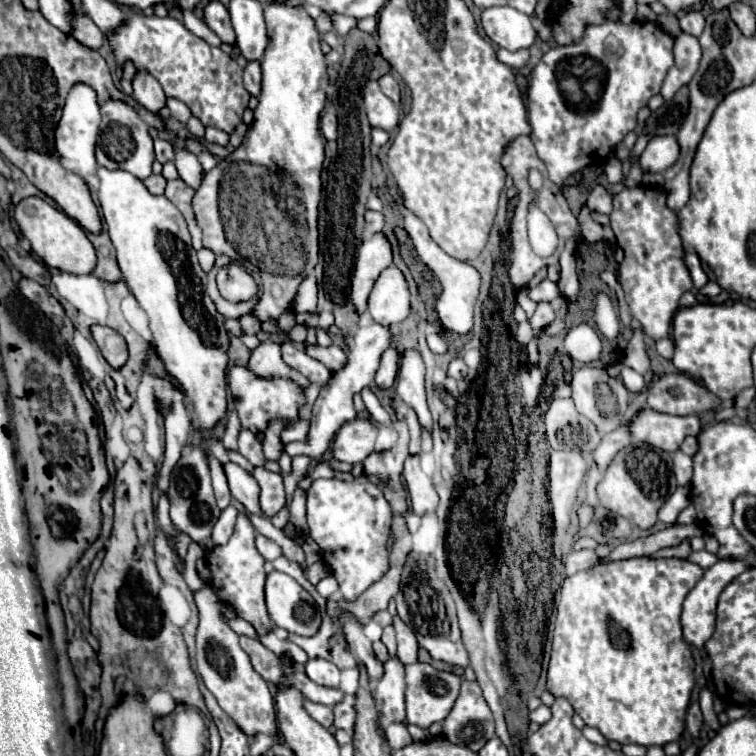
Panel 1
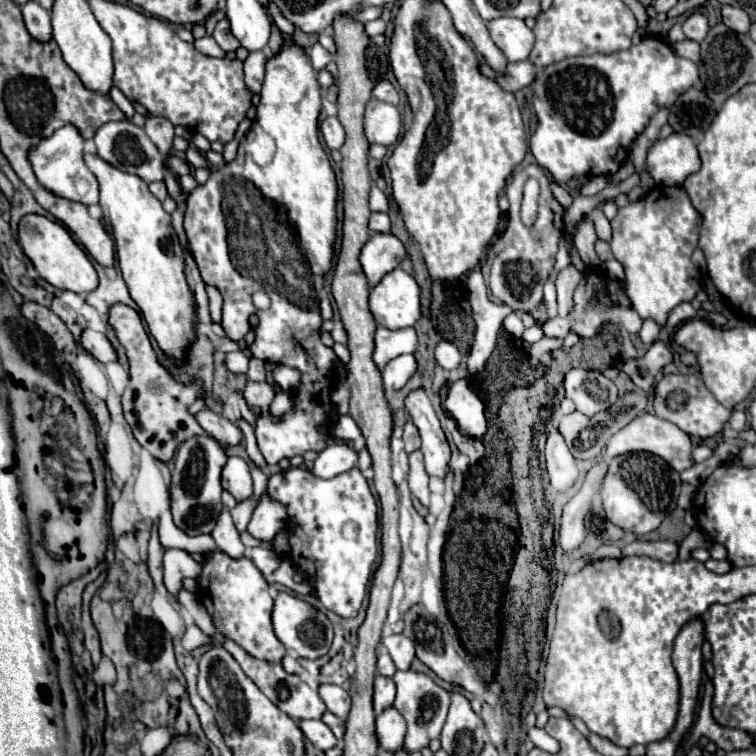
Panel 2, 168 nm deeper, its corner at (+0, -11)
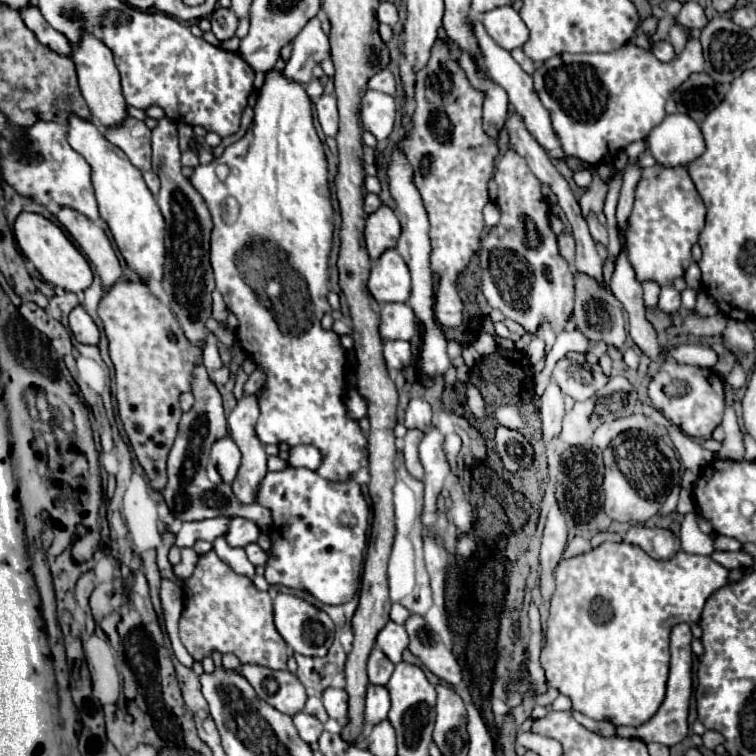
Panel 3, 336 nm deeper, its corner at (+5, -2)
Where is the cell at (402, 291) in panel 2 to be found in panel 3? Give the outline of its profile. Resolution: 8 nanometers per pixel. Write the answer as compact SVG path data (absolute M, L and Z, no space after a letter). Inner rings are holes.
M394 248L386 250L378 260L374 260L368 288L378 302L408 302L410 272Z

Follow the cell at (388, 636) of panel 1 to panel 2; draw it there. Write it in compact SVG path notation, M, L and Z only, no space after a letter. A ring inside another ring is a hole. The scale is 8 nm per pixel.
M397 671L393 675L393 681L397 685L397 697L395 707L407 721L407 735L405 735L405 749L407 751L421 751L429 745L431 739L439 737L443 723L447 719L447 709L451 703L451 693L435 685L431 677L417 671Z

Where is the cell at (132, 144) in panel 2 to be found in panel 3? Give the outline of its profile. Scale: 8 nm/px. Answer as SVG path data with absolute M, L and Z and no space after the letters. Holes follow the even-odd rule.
M126 118L124 124L116 128L108 128L104 134L112 144L116 144L128 156L128 160L140 172L150 170L150 158L152 158L150 128L142 120Z

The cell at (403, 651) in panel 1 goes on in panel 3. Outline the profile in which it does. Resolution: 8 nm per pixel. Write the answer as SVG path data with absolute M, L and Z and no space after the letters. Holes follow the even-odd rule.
M388 622L376 636L376 646L380 646L380 650L394 662L398 664L402 660L402 652L408 646L408 634L404 630L404 626L396 624L396 622Z

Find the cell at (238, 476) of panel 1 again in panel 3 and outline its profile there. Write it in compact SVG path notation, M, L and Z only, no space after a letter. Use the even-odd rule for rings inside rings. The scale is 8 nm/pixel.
M230 436L216 440L210 448L210 462L218 468L222 480L230 484L236 478L240 466L240 450L236 442L232 442Z

